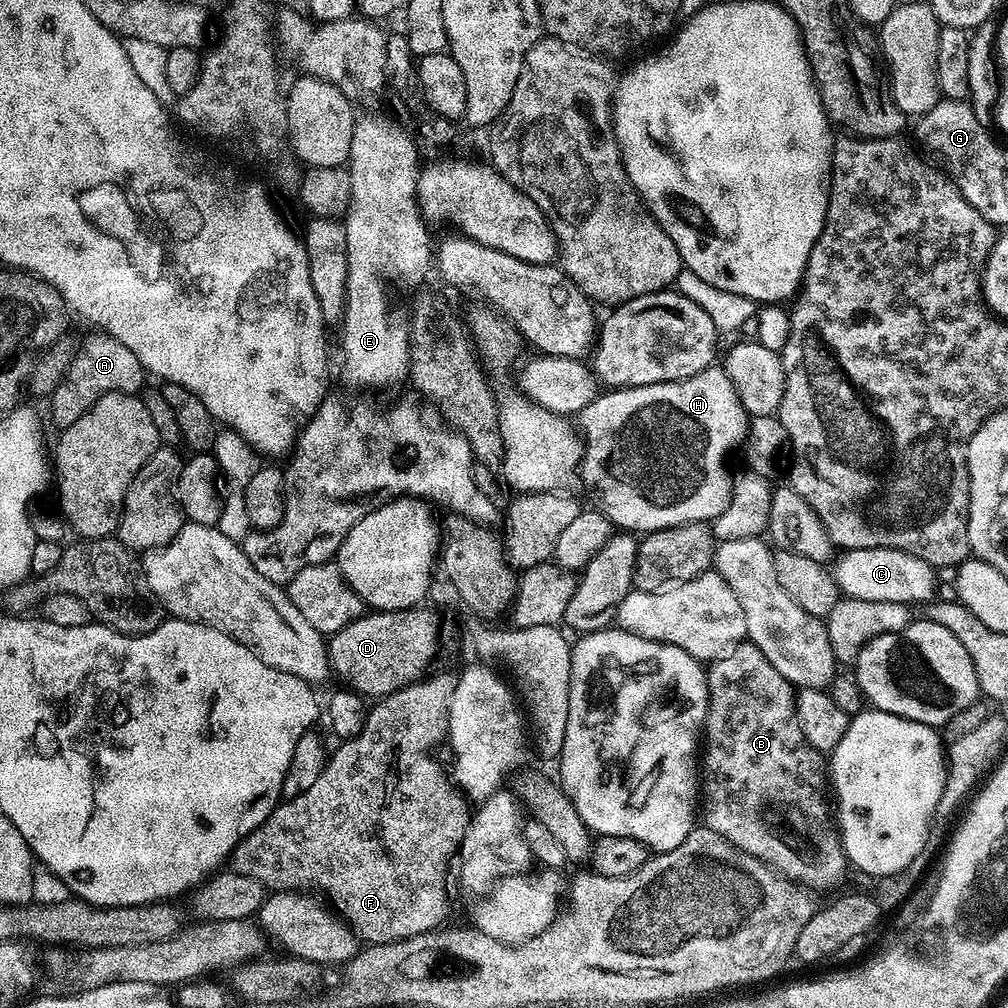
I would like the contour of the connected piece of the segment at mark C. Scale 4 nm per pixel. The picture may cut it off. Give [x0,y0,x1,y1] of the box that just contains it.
[830,548,937,606]

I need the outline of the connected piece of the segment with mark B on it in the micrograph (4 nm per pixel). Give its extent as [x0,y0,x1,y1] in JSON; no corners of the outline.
[702,642,846,885]

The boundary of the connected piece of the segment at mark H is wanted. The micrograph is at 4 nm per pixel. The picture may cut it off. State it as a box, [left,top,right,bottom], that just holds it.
[578,366,749,534]

